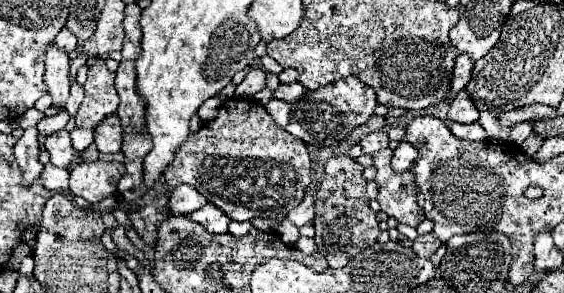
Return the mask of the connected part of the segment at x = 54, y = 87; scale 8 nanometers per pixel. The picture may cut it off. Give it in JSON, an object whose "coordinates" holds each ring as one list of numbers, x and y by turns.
{"coordinates":[[50,46,46,52,46,74,44,84,48,88,48,94,52,96,52,106,62,108,70,94,70,80,68,80,68,68,70,60,68,54,58,50,56,46]]}

